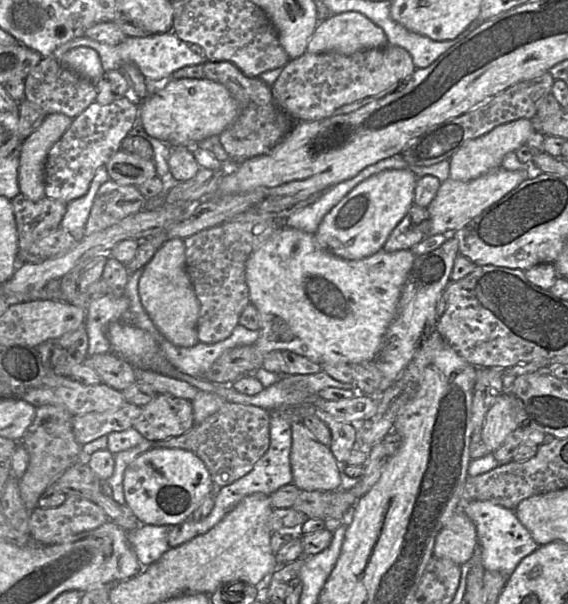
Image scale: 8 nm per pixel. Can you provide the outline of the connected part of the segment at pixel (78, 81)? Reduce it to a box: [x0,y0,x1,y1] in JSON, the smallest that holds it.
[24,57,95,119]

